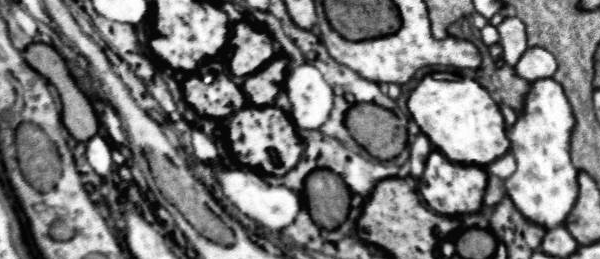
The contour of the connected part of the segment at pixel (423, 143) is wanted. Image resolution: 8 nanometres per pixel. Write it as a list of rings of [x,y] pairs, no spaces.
[[[420,133],[420,135],[414,139],[414,143],[410,145],[410,175],[412,175],[414,179],[418,179],[418,177],[422,175],[424,165],[426,165],[426,157],[430,155],[432,149],[434,149],[434,147],[430,145],[430,139],[428,139],[424,133]]]

